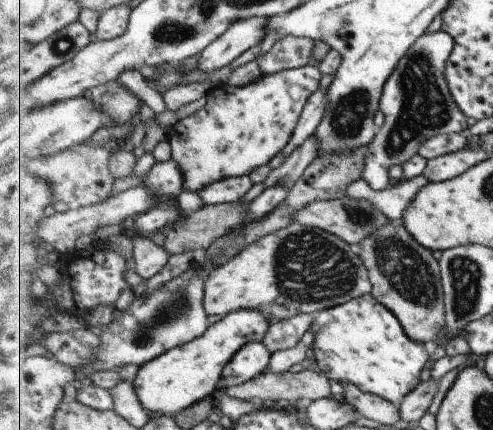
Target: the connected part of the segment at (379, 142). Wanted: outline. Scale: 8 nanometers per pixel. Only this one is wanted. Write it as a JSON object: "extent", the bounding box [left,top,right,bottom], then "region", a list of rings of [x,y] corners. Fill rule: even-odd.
{"extent":[363,29,467,191],"region":[[[440,29],[432,33],[424,33],[411,48],[406,56],[401,58],[399,65],[393,70],[391,76],[384,85],[380,99],[380,109],[384,114],[384,124],[378,130],[377,135],[371,145],[366,157],[366,170],[363,179],[377,191],[383,191],[391,187],[394,182],[389,177],[389,167],[391,165],[402,165],[413,155],[417,155],[421,144],[439,134],[463,133],[467,126],[467,117],[457,105],[454,95],[451,93],[447,78],[446,65],[450,55],[454,50],[454,37],[447,31]]]}

